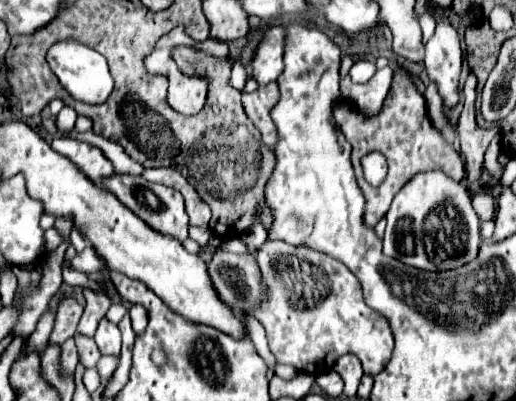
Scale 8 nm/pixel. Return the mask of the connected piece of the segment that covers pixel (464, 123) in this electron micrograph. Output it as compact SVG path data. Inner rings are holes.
M474 74L466 78L463 87L463 108L457 120L456 132L460 138L460 152L466 162L466 178L468 182L478 182L482 176L482 164L484 164L484 152L498 130L480 130L476 126L475 101L477 98L476 85L478 80Z

